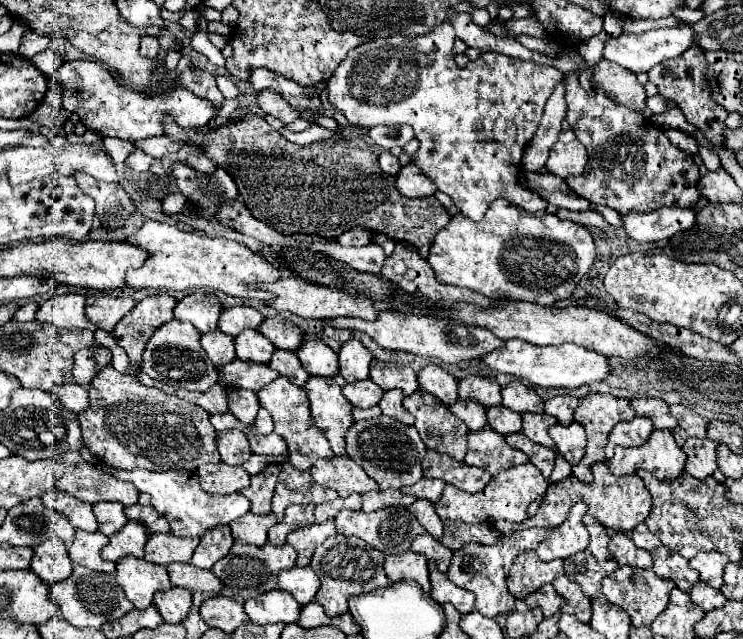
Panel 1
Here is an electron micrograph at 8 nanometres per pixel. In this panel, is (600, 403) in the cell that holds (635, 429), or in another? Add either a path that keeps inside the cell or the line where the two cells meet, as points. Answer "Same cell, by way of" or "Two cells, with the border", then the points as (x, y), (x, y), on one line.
Two cells, with the border (605, 461), (605, 447), (607, 444), (609, 433), (612, 431), (612, 428), (616, 424), (618, 424), (618, 422), (633, 420), (636, 416)

